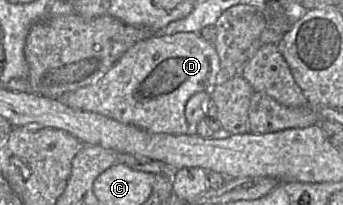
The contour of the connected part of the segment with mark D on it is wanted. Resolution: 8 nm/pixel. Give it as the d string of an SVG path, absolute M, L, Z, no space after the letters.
M159 33L132 46L96 83L65 92L57 99L71 108L99 113L152 133L183 135L193 132L185 117L187 101L197 92L210 91L221 79L222 67L218 53L214 45L203 39L200 33Z

